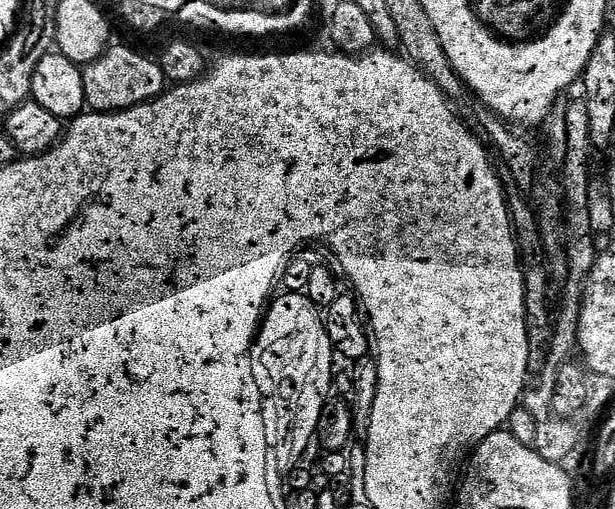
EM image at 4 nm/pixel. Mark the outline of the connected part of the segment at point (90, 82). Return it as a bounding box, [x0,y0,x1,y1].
[82,46,167,112]

